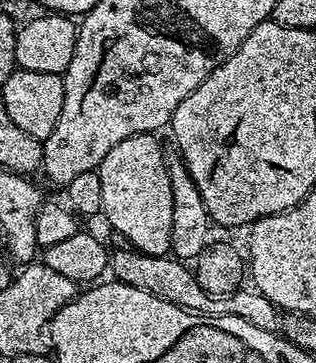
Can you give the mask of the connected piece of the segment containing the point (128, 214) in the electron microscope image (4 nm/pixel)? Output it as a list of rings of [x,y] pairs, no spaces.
[[[141,133],[124,139],[124,143],[116,143],[104,155],[96,172],[100,175],[100,183],[104,194],[101,216],[126,240],[125,244],[132,249],[138,249],[148,255],[167,256],[170,250],[172,235],[173,205],[172,185],[169,183],[168,157],[162,154],[162,145],[153,133]]]

